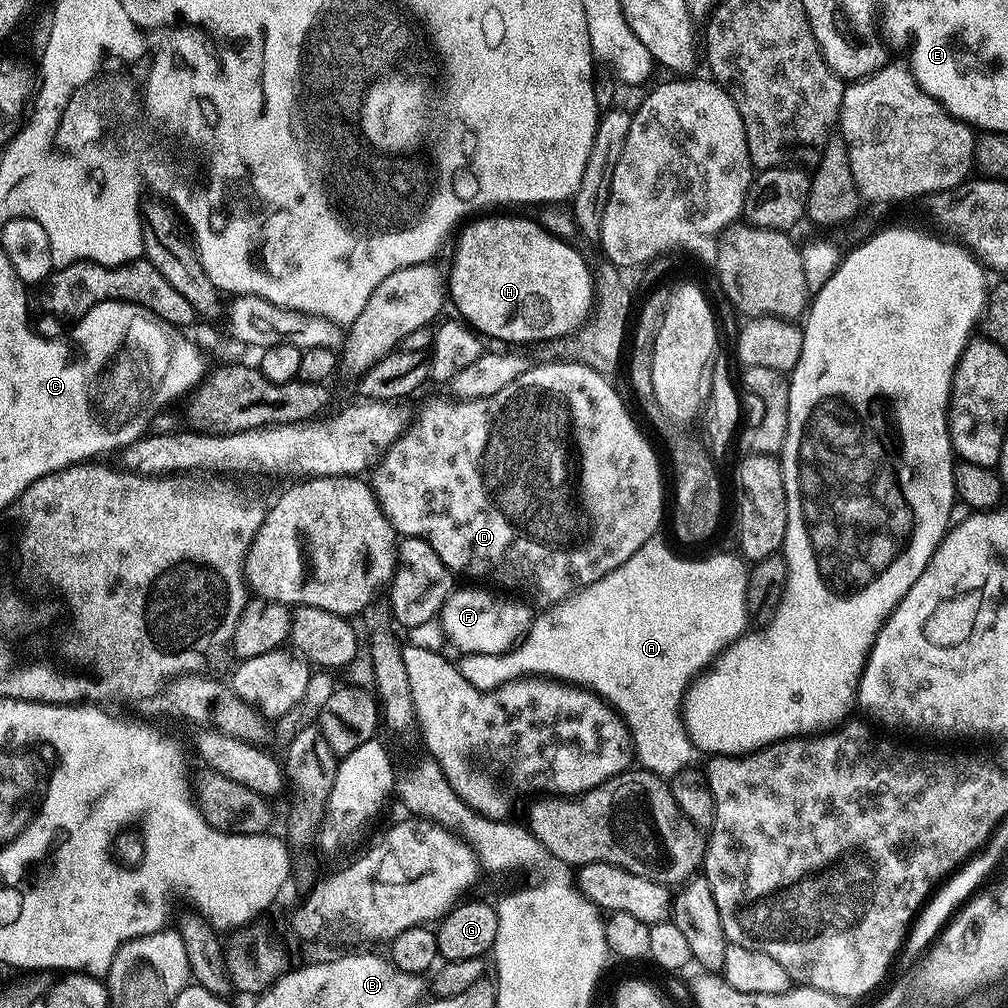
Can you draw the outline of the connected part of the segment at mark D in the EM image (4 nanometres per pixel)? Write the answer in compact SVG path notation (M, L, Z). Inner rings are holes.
M540 362L527 368L518 379L510 382L510 386L502 386L498 394L480 396L477 400L463 400L456 404L426 409L421 414L420 421L417 424L415 421L392 444L370 476L372 491L376 493L380 508L387 513L388 521L397 533L401 537L413 536L430 542L438 558L446 562L453 574L460 575L461 572L472 579L469 581L491 582L497 589L523 594L529 605L548 610L553 605L563 603L580 589L598 582L598 578L610 574L610 570L622 566L630 554L634 554L647 540L659 533L656 531L660 528L660 519L663 516L665 519L666 516L664 484L660 481L660 460L656 457L651 442L640 433L640 428L632 417L633 413L624 405L622 398L618 398L616 385L607 375L586 365Z

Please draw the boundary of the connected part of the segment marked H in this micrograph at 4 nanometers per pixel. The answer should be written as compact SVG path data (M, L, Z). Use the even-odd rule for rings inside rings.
M500 214L481 215L476 218L481 220L473 219L459 229L456 261L452 264L452 273L449 271L446 276L446 292L451 307L453 304L460 311L459 319L481 337L501 340L504 346L564 340L578 333L588 324L596 298L590 264L588 266L578 249L571 248L567 239L549 233L539 219L496 215Z

